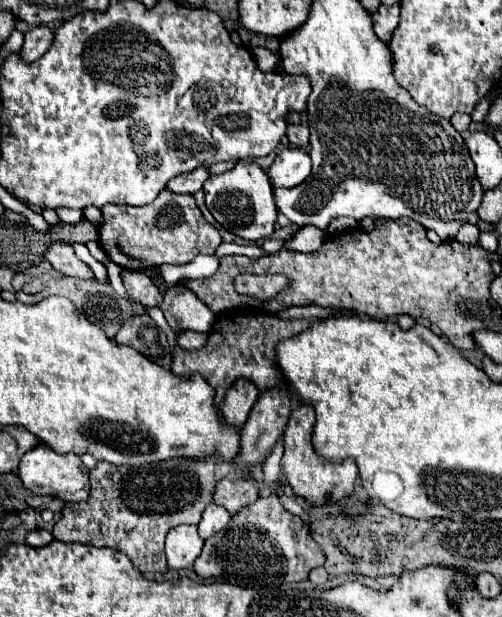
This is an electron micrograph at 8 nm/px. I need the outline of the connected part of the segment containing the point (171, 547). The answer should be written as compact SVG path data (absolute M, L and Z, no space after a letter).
M175 526L165 540L165 556L167 566L171 570L189 568L195 558L201 554L203 540L197 532L197 526Z

